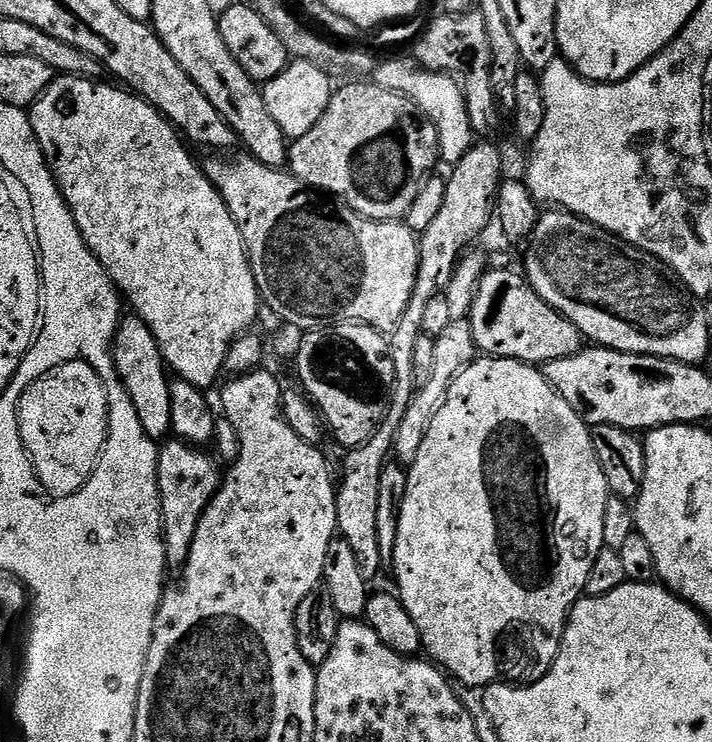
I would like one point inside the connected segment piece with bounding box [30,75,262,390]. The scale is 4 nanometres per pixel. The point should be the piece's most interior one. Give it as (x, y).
(144, 207)

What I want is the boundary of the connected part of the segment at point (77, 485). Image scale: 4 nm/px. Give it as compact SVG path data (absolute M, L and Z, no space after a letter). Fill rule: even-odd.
M75 360L69 364L58 366L52 372L47 372L41 380L36 380L32 383L23 394L16 405L16 416L20 420L20 437L24 443L24 448L28 451L29 458L32 459L32 469L36 472L36 477L39 478L40 484L43 486L45 493L49 497L57 496L73 496L78 490L82 490L82 486L92 476L92 471L95 470L97 462L100 460L100 455L104 453L104 444L108 440L108 410L110 407L110 390L104 385L104 380L94 370L94 366L90 366L85 360ZM36 423L36 428L27 428L27 424Z

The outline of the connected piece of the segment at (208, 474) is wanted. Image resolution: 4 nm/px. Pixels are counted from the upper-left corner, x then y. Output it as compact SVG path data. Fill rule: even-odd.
M175 438L169 439L159 449L156 469L164 523L164 558L169 569L183 569L198 530L198 522L222 483L222 468L220 472L219 466L204 452L207 451L203 447L185 444L183 440Z

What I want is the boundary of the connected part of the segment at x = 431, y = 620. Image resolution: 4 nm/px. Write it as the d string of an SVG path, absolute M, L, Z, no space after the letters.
M477 358L460 371L458 378L454 378L444 405L438 414L434 414L430 430L426 430L422 450L418 450L418 458L407 469L407 473L408 485L398 518L398 536L390 568L392 572L396 571L395 591L406 606L406 614L410 614L410 618L414 618L414 626L418 626L423 651L428 651L427 655L457 685L465 689L483 690L501 678L520 686L541 680L560 655L568 614L577 600L585 595L586 578L590 578L594 558L598 558L605 547L602 525L606 518L610 489L594 450L589 425L552 389L552 383L544 377L539 367L517 360Z

